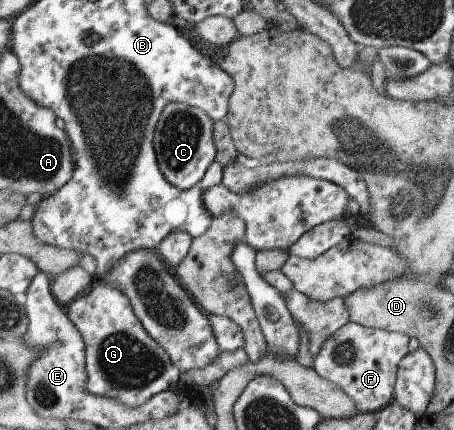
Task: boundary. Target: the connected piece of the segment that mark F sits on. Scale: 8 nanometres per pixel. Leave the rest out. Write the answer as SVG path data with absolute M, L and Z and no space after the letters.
M349 320L323 343L312 367L319 377L341 387L355 401L357 412L377 413L393 400L399 361L410 353L409 339L405 333L367 328Z

